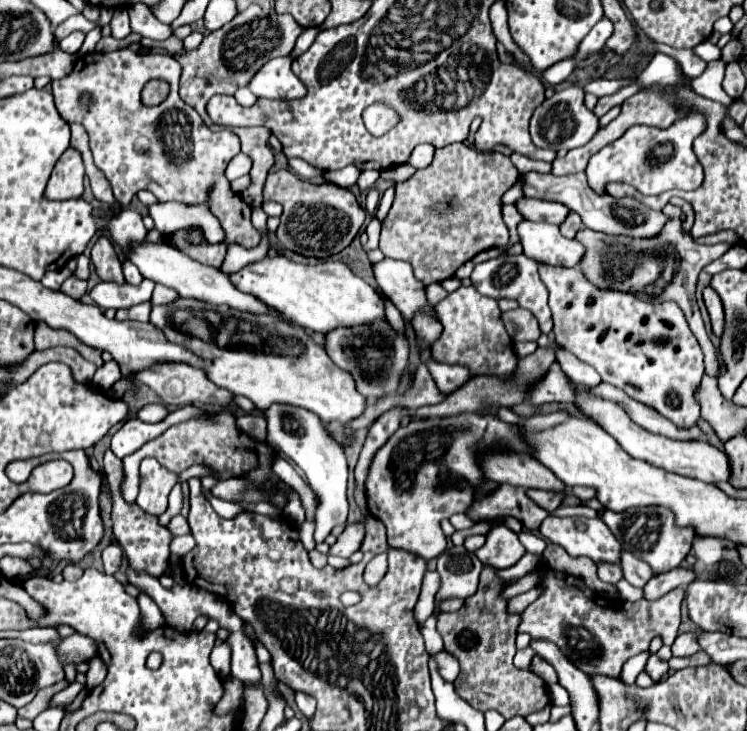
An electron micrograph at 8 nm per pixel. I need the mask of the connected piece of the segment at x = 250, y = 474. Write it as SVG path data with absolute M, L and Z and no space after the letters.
M232 409L214 413L208 419L188 419L178 425L172 425L160 437L152 439L150 443L140 447L132 455L124 457L122 493L128 503L134 503L138 495L139 466L144 457L154 457L168 471L172 471L176 475L192 465L210 465L210 467L214 467L214 477L220 481L230 479L230 477L246 477L246 481L278 481L278 483L282 483L282 479L272 471L272 465L278 457L274 453L274 449L270 449L262 441L242 433L236 425L236 415L232 413Z

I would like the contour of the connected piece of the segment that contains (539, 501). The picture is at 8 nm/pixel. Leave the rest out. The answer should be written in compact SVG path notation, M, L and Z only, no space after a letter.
M530 489L528 491L528 497L536 503L536 505L540 505L542 509L546 509L548 513L552 513L554 509L558 509L560 507L560 503L562 503L562 499L566 497L566 491L562 493L562 491L538 491L538 489Z

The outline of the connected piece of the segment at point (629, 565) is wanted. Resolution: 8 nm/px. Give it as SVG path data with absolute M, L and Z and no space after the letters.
M620 553L620 567L622 567L622 573L624 573L624 579L634 585L634 587L644 587L648 583L648 579L654 575L650 565L646 565L646 561L642 559L636 559L634 555L630 553Z

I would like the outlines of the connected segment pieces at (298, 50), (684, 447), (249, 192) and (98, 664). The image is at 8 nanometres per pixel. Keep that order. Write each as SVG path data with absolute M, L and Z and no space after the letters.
M314 27L314 29L304 29L302 35L300 35L298 41L296 41L296 47L294 47L294 51L292 51L292 59L300 57L304 51L308 51L308 47L314 43L314 39L316 39L318 33L320 33L318 27Z
M570 381L570 387L574 389L574 393L578 393L578 397L574 399L574 405L584 411L586 417L590 417L592 421L596 421L598 425L602 425L602 429L606 429L606 433L610 433L618 445L630 453L636 459L648 461L650 465L656 465L660 469L666 469L670 473L676 475L684 475L684 477L692 477L692 479L700 479L704 483L718 483L718 481L728 481L730 477L730 465L726 461L726 453L712 447L708 441L676 441L664 435L656 435L650 433L642 427L638 427L626 413L624 409L608 399L602 399L598 395L594 395L586 385L582 383L574 383Z
M232 127L232 131L240 137L242 143L242 153L246 153L254 165L250 171L250 187L240 193L248 205L262 205L262 187L268 175L268 169L274 163L272 149L268 145L270 131L264 127Z
M94 657L88 661L88 665L90 665L90 669L88 669L86 689L94 689L106 677L106 663L100 657Z

